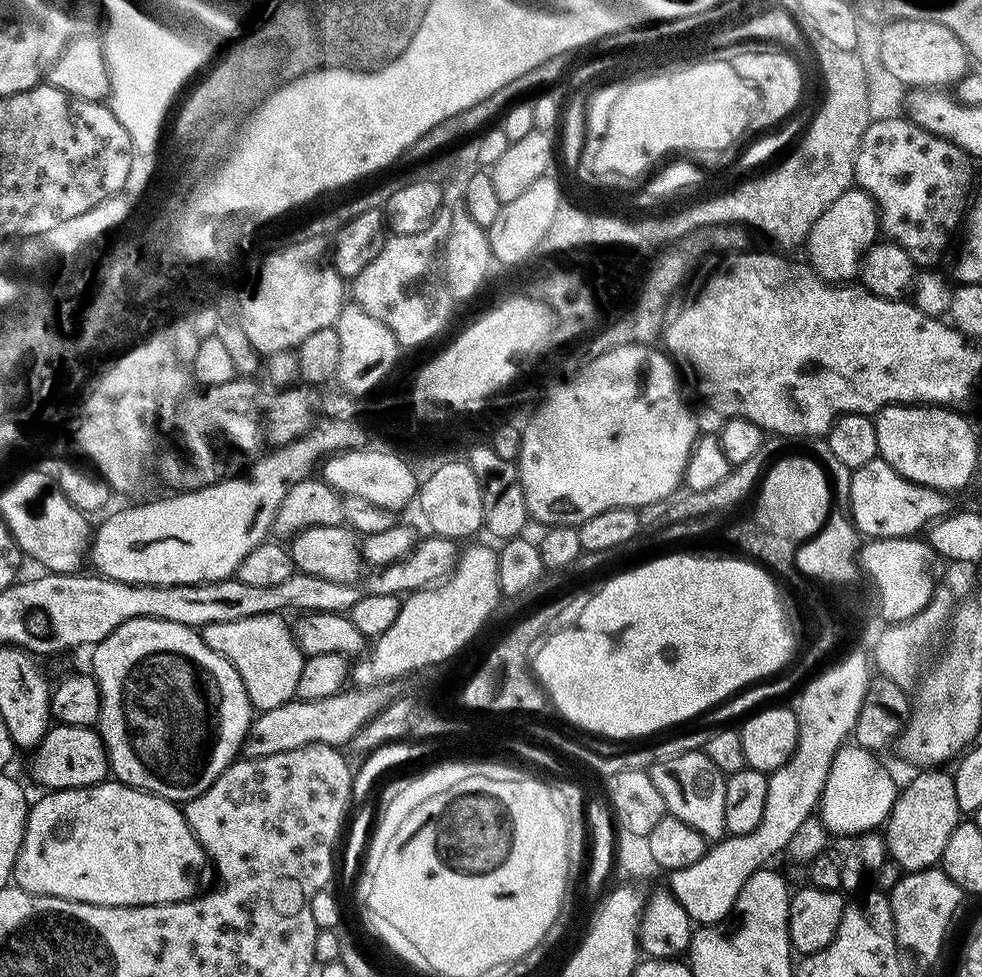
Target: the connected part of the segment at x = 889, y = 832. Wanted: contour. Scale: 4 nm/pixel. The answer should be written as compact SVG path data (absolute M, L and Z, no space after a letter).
M948 770L921 771L914 778L914 782L905 788L899 789L892 807L892 813L890 813L886 823L883 825L884 845L888 848L890 859L904 872L917 872L923 868L939 865L942 858L942 850L946 850L946 841L950 839L950 834L954 834L954 826L959 824L961 819L962 813L958 806L958 794L954 794L952 772Z

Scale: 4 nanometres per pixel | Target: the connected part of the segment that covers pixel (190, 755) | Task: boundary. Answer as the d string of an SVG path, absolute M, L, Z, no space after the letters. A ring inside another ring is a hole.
M127 620L118 622L118 626L106 630L106 634L99 636L91 648L90 675L96 682L100 707L103 709L98 720L98 725L100 724L98 735L104 743L111 779L120 787L129 788L131 792L137 792L139 796L152 796L164 804L183 806L205 792L214 782L214 778L218 778L218 774L225 772L245 751L248 733L251 732L254 723L254 709L246 702L246 694L242 690L242 682L238 682L238 674L234 674L234 670L230 670L230 666L226 666L222 658L206 650L206 646L195 631L165 624L149 624L146 620Z

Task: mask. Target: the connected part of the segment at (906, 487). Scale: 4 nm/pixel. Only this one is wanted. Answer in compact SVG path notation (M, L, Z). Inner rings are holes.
M879 458L866 462L860 468L851 469L846 499L847 515L861 537L868 540L915 537L954 508L945 493L902 479L890 462Z

